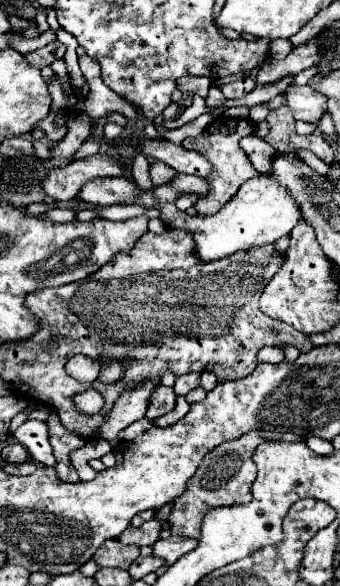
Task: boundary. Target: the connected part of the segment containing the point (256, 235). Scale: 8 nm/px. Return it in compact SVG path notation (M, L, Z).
M259 175L251 181L245 181L239 187L239 191L221 207L221 211L211 217L199 217L199 215L191 217L179 211L175 203L161 203L159 211L161 211L163 223L175 229L183 229L195 237L197 253L205 263L233 255L243 249L275 243L303 219L301 209L295 197L287 191L287 187L281 187L273 177L267 177L267 175Z

